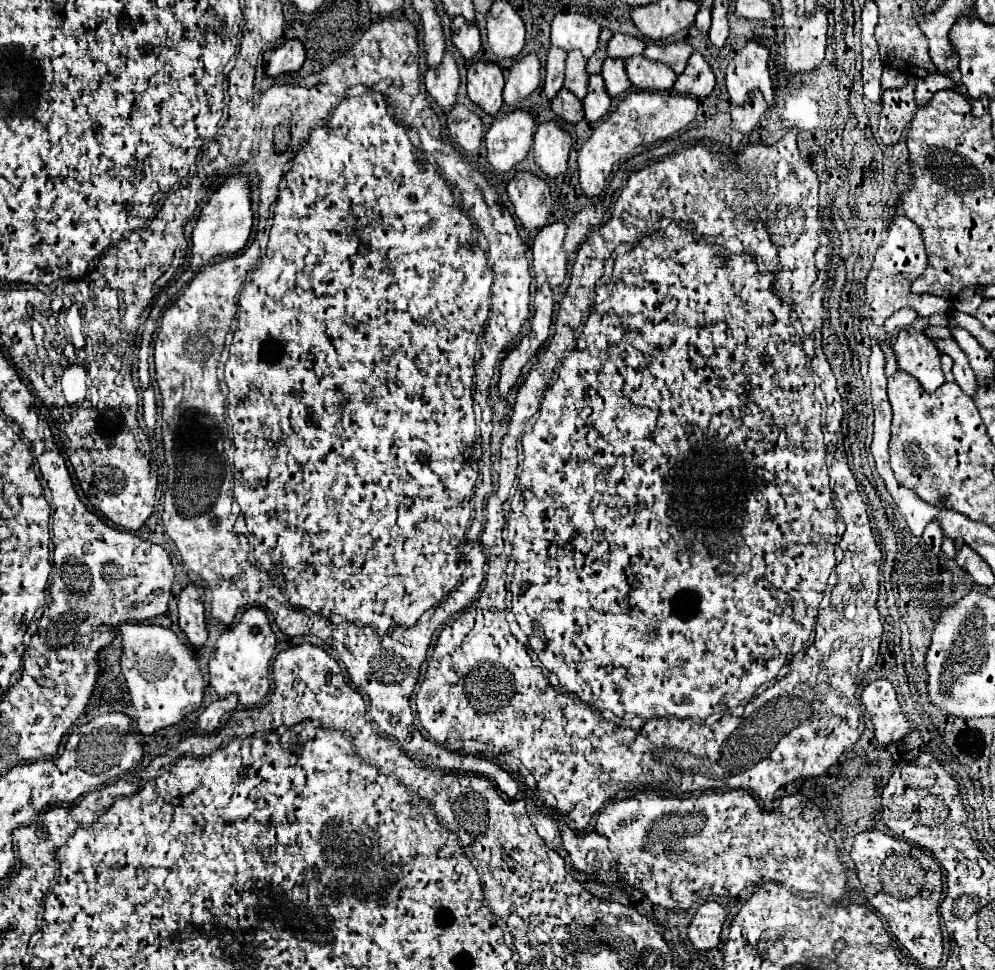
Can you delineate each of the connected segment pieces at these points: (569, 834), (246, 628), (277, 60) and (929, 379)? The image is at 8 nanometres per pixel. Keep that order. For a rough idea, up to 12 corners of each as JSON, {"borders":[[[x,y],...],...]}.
{"borders":[[[559,821],[573,867],[617,883],[617,863],[605,837],[577,835]],[[263,607],[215,643],[209,683],[259,705],[277,639]],[[291,39],[267,51],[265,73],[277,77],[301,69],[305,47]],[[901,329],[893,345],[899,369],[927,393],[945,383],[935,341]]]}

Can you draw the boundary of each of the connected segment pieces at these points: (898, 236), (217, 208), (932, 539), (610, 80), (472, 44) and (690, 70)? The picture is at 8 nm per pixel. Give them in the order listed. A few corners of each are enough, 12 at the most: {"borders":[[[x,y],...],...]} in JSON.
{"borders":[[[897,211],[865,283],[881,327],[903,307],[947,315],[943,297],[913,295],[927,267],[921,229]],[[229,175],[193,229],[195,265],[241,251],[249,179]],[[931,521],[923,539],[933,553],[941,551],[943,529],[937,521]],[[607,57],[601,75],[611,97],[631,87],[623,59]],[[465,17],[451,23],[451,39],[465,59],[481,49],[481,33]],[[693,53],[673,89],[707,97],[715,75],[701,53]]]}

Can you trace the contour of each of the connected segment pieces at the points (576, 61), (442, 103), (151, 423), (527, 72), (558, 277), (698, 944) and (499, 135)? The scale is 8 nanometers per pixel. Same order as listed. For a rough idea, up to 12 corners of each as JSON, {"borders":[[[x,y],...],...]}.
{"borders":[[[569,51],[565,87],[587,95],[589,73],[581,51]],[[451,51],[427,69],[425,87],[441,109],[455,105],[459,71]],[[153,389],[143,391],[143,421],[155,429],[157,413]],[[525,55],[509,71],[503,99],[517,105],[541,83],[541,61]],[[565,221],[545,225],[533,241],[537,285],[565,279]],[[701,905],[687,929],[693,947],[717,947],[727,911]],[[529,109],[495,119],[489,163],[505,173],[525,159],[537,119]]]}

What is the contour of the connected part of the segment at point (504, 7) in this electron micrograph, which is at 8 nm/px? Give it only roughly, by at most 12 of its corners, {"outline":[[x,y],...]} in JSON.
{"outline":[[509,1],[487,15],[487,41],[499,57],[517,57],[525,25]]}

